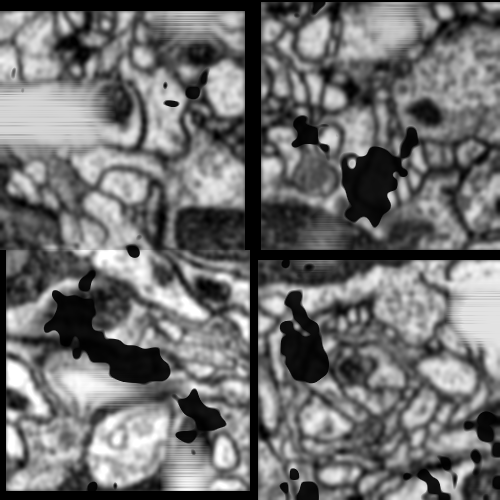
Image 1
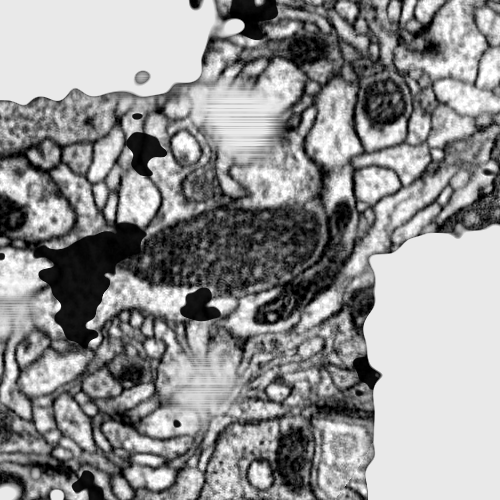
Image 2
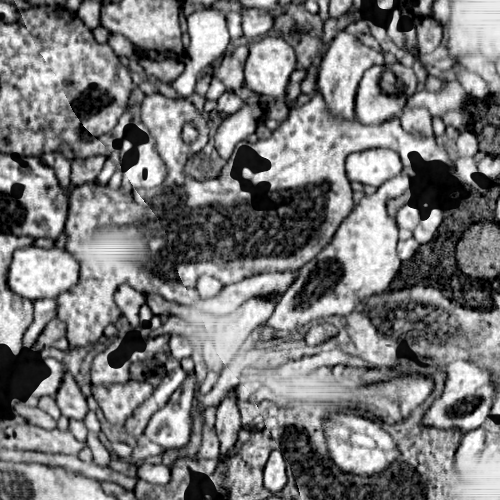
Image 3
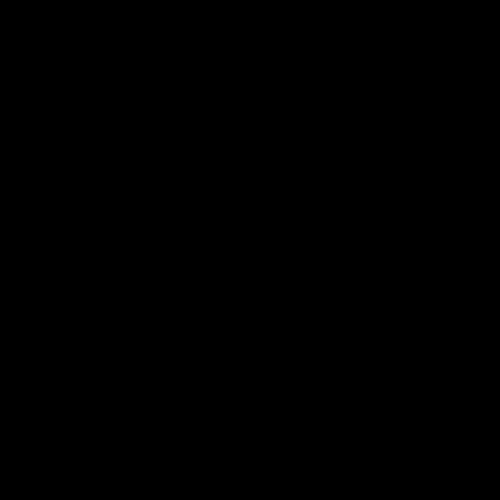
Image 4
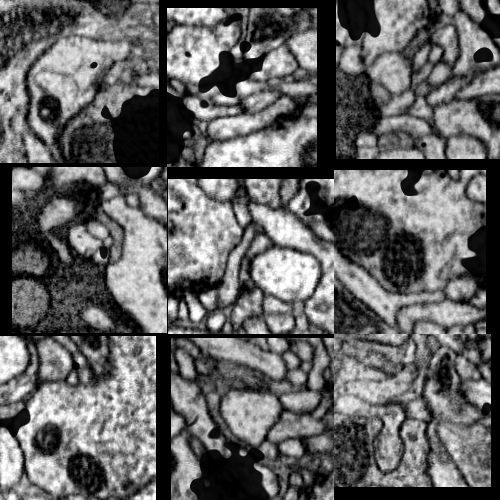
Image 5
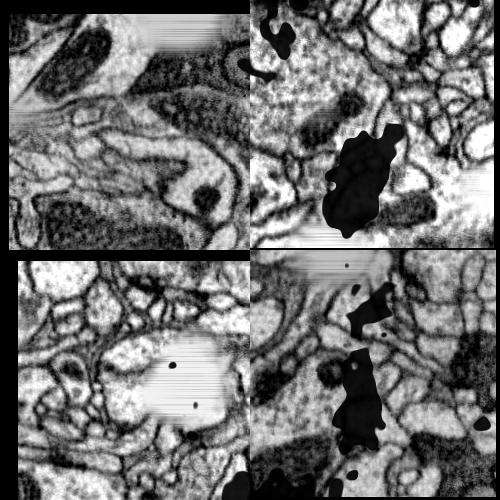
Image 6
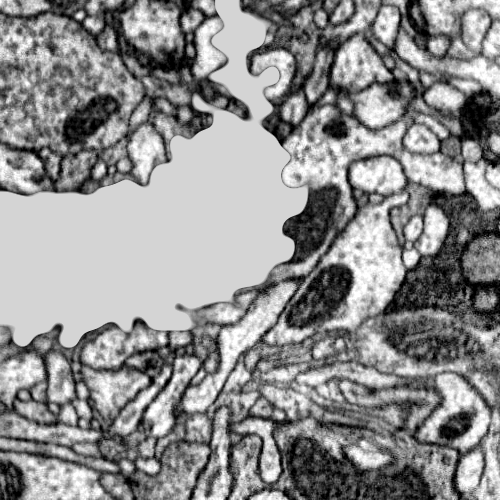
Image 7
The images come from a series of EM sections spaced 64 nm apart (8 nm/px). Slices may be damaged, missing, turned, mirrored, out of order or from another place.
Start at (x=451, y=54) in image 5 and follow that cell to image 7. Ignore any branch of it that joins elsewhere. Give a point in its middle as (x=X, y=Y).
(x=387, y=24)

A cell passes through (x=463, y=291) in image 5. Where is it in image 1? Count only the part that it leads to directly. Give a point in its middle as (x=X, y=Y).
(x=276, y=306)

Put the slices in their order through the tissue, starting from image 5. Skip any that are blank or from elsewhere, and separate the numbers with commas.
5, 6, 7, 3, 1, 2

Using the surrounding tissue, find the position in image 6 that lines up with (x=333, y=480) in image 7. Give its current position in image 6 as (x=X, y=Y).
(x=92, y=243)

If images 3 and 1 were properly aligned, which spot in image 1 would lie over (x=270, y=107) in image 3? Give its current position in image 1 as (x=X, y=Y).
(x=230, y=127)

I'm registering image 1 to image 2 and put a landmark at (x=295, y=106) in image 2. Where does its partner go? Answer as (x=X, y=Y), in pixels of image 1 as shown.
(x=203, y=106)

